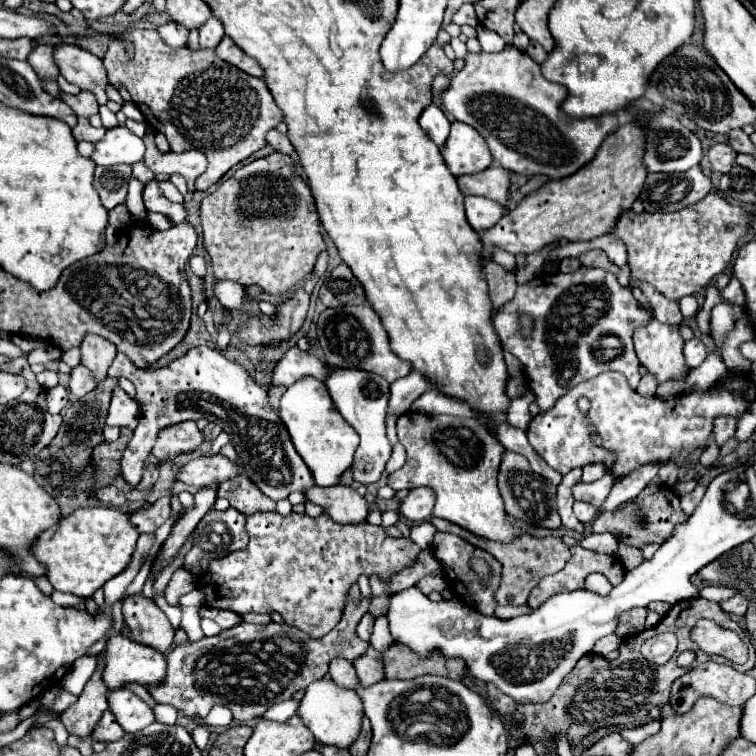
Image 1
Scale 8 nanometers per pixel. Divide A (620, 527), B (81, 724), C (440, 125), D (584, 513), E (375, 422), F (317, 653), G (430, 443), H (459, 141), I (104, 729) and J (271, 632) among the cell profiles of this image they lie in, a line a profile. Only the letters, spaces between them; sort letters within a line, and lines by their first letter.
A
B
C
D
E
F J
G
H
I

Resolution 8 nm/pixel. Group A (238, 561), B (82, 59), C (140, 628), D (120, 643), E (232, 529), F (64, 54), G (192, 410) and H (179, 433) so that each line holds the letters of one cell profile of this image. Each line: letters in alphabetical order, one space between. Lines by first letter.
A
B F
C
D
E
G
H

